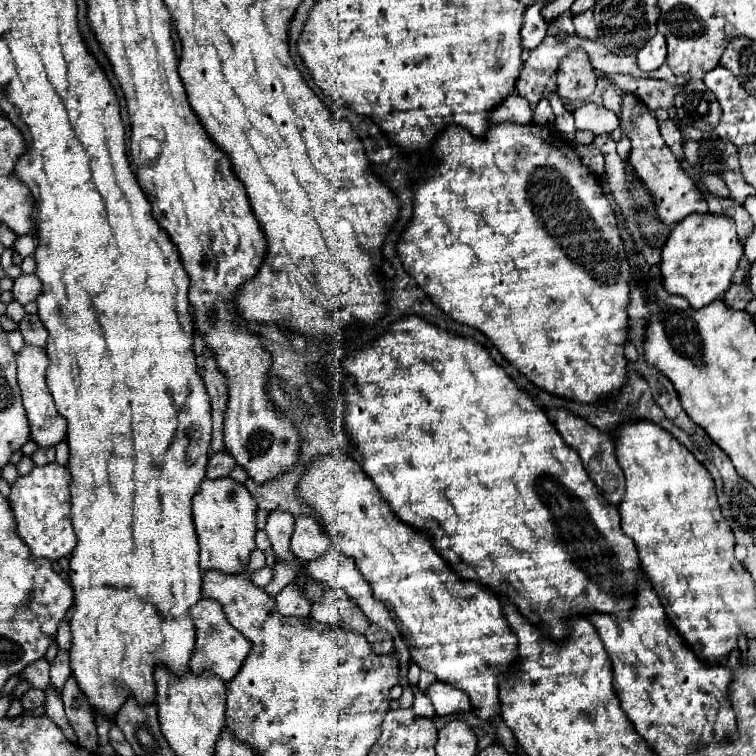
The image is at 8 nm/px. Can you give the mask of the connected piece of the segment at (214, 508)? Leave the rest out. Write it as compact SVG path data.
M206 478L192 498L192 516L200 544L200 568L222 570L236 574L246 568L250 552L256 548L256 500L248 494L246 486L232 478Z

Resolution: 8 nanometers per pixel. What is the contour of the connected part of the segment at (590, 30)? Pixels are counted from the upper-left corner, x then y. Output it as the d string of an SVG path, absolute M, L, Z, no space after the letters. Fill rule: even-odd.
M586 10L584 14L574 14L572 22L576 26L576 34L578 36L586 36L586 38L596 38L598 30L596 30L596 22L594 22L594 14L592 10Z

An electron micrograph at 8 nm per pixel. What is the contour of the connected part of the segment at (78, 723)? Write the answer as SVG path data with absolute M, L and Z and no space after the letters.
M70 676L62 688L62 700L66 708L66 716L78 734L78 744L90 752L98 750L98 734L94 710L86 698L86 694L76 686L76 680Z

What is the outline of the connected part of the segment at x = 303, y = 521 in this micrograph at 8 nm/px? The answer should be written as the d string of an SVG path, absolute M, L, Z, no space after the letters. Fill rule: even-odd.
M298 516L294 524L294 534L290 540L290 550L302 562L318 560L330 548L330 538L324 528L312 516Z

